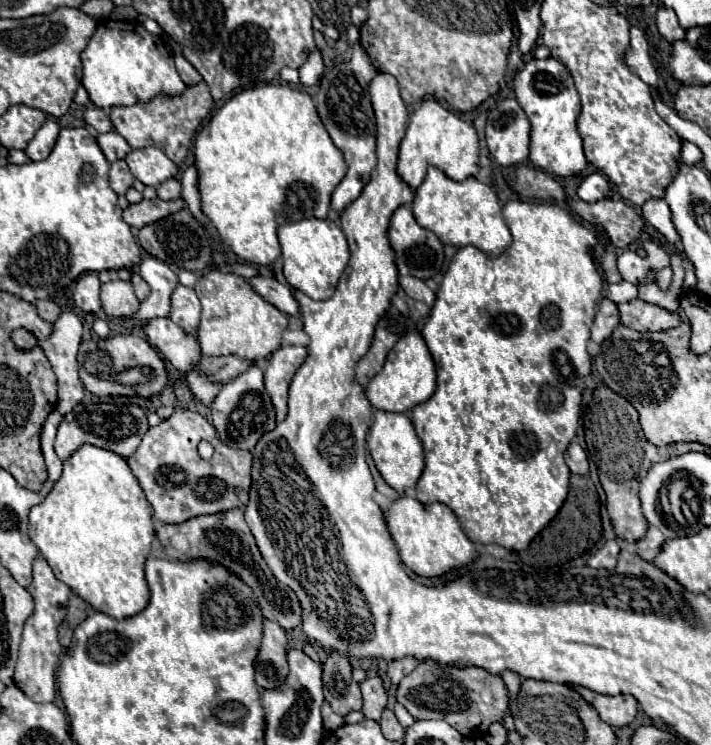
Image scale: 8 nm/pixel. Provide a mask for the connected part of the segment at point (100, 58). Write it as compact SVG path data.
M103 21L89 45L81 53L83 77L81 85L89 93L89 99L99 109L115 105L135 105L137 101L149 101L159 93L183 93L181 81L171 51L163 41L151 35L139 21Z

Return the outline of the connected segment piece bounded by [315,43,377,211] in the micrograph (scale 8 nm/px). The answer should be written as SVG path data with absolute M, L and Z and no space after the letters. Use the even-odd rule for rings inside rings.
M353 43L351 47L351 59L347 63L335 65L331 71L327 71L321 77L319 91L315 95L319 117L329 131L333 143L343 151L347 161L347 175L343 181L335 187L331 195L331 209L343 211L351 201L359 197L363 187L369 181L371 169L377 165L375 157L375 115L369 101L369 83L377 75L377 69L373 67L369 55L359 43Z

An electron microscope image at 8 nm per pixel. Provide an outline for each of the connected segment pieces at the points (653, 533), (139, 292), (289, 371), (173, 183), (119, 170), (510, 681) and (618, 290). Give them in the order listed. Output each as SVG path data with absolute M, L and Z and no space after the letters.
M649 527L647 533L645 533L645 537L635 543L635 549L637 549L637 553L639 553L641 559L653 561L657 557L657 553L659 553L659 549L661 549L663 543L665 543L663 533L659 533L659 529L655 529L655 527Z
M133 273L133 279L131 279L131 283L133 283L133 289L135 289L135 295L137 295L137 299L139 301L145 301L147 297L149 297L149 293L151 293L151 289L149 289L149 285L141 279L141 275L139 273Z
M279 347L269 363L267 363L267 371L265 371L265 389L273 401L273 407L277 411L277 421L283 421L287 415L287 391L289 391L289 383L295 375L295 371L301 367L301 363L307 357L307 349L305 347Z
M167 179L163 185L157 187L157 195L159 195L159 199L163 199L163 201L179 199L179 197L181 197L181 183L179 183L177 179Z
M115 161L111 163L111 173L109 173L109 183L111 183L111 189L117 193L117 195L125 195L125 191L129 187L133 187L133 181L135 177L131 175L129 167L125 161Z
M505 671L501 677L503 677L509 693L517 695L517 693L519 693L519 687L521 687L521 677L519 677L517 673L513 673L513 671Z
M627 281L609 285L607 297L609 297L613 303L617 303L617 305L619 305L619 303L627 303L627 301L631 301L631 299L637 297L637 285L627 283Z

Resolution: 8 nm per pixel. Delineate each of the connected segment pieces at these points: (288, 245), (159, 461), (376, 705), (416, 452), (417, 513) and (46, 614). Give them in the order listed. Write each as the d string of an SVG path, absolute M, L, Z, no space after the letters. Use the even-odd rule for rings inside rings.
M311 217L295 223L283 223L277 235L283 251L283 273L289 285L311 299L329 299L349 261L349 247L343 231L331 219Z
M175 409L175 413L169 419L161 421L157 427L151 427L145 433L139 449L127 459L133 475L137 477L141 489L147 495L147 501L151 503L151 507L155 511L155 519L161 523L183 523L191 517L221 513L221 511L229 511L229 509L247 505L249 487L251 487L251 461L253 461L253 457L249 451L227 447L219 439L213 425L197 411L189 411L189 409ZM201 439L207 439L215 449L211 461L203 461L197 453L197 443Z
M367 677L361 683L363 693L363 713L367 719L379 721L385 705L387 705L387 691L381 677Z
M377 411L373 427L367 435L367 447L387 485L391 485L397 493L403 493L403 489L415 487L415 483L423 473L423 445L415 433L415 427L409 415Z
M399 497L393 503L393 507L385 513L385 521L399 549L401 561L419 577L425 577L425 579L441 577L449 571L471 565L479 557L475 543L469 541L455 513L443 503L421 505L417 499Z
M37 557L33 563L33 583L29 585L27 591L31 593L35 607L33 607L33 613L25 621L25 631L23 631L23 641L19 647L19 659L15 665L13 681L29 699L37 703L55 701L55 667L61 653L57 627L67 613L67 601L69 601L71 589L53 575L49 563L43 557Z

